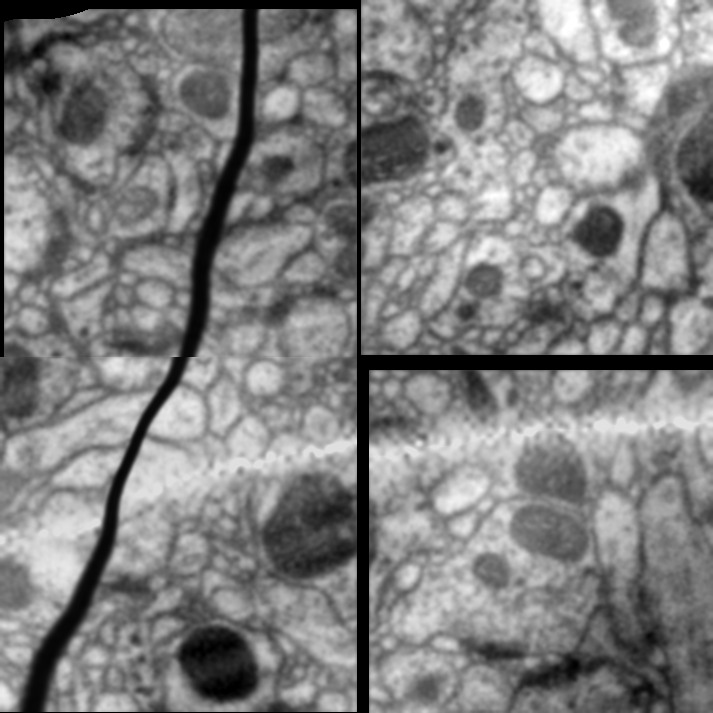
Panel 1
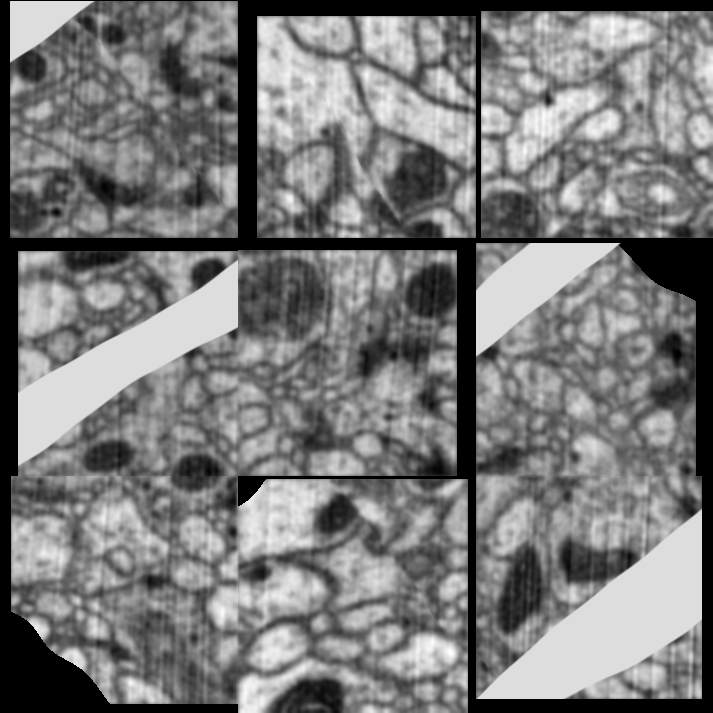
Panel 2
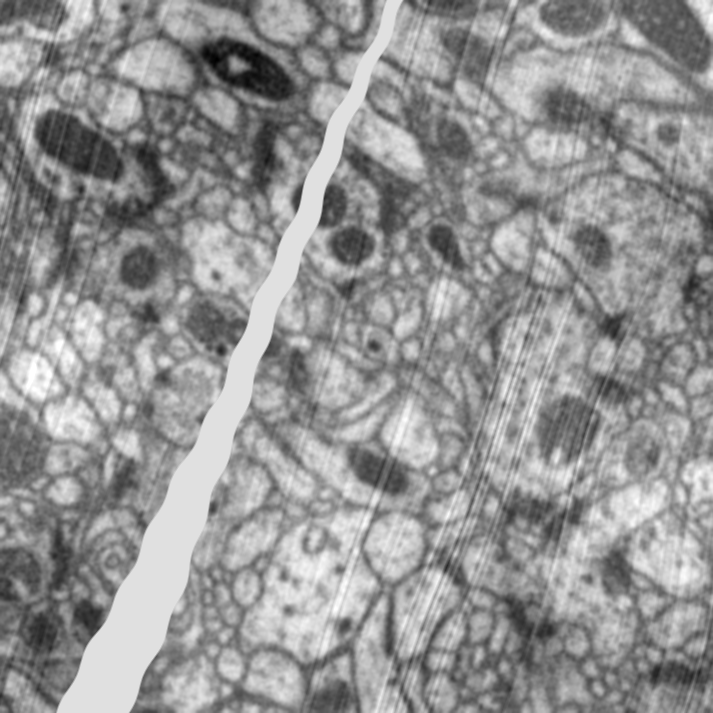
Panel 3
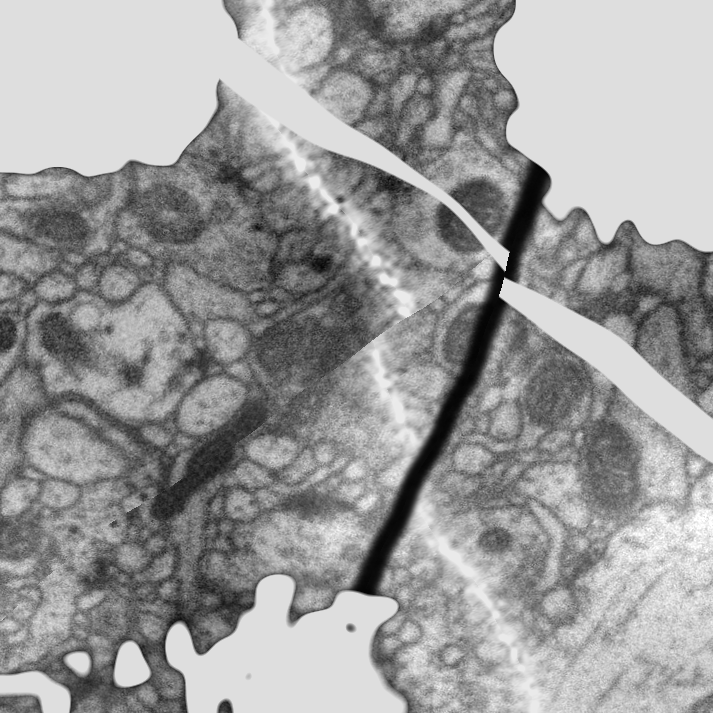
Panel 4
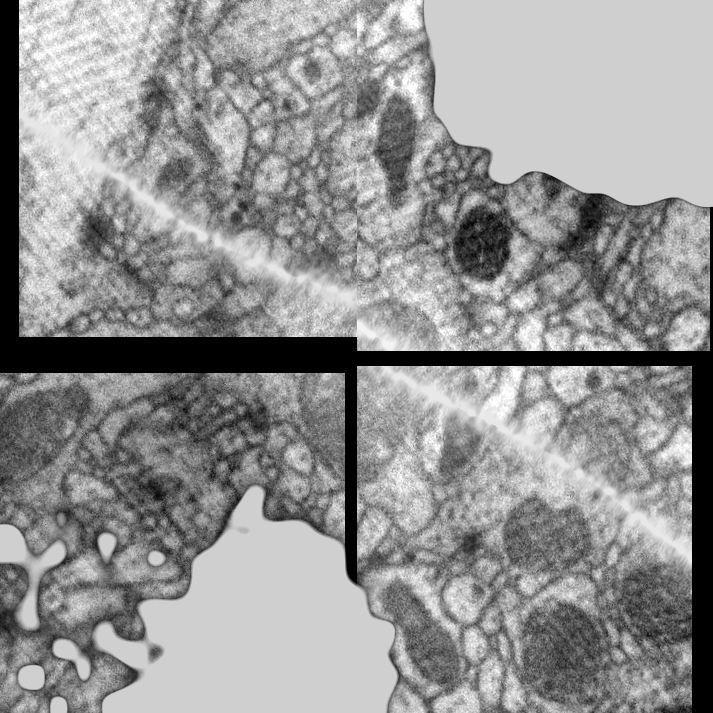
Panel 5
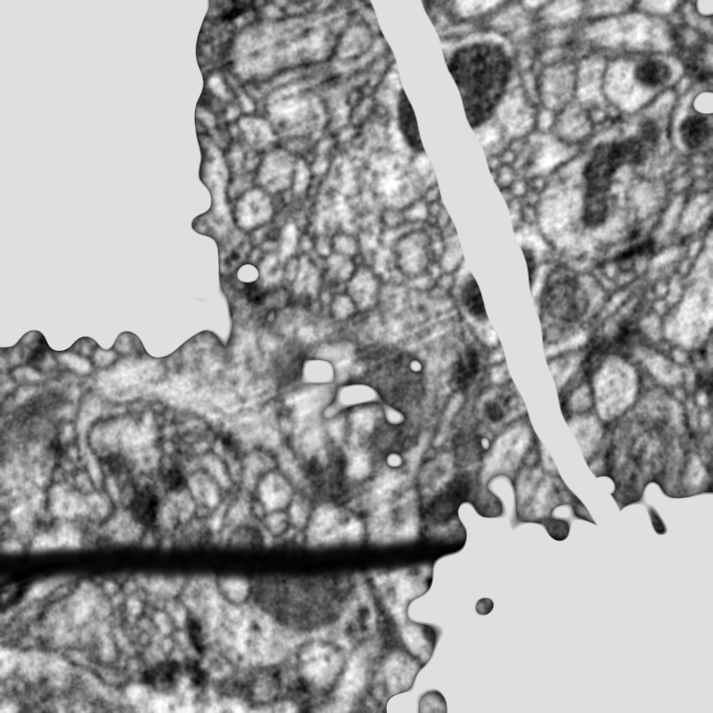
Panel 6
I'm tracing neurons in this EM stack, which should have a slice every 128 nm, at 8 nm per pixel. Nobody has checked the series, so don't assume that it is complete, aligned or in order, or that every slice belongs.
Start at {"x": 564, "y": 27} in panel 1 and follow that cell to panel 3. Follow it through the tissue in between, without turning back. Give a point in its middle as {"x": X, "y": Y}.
{"x": 4, "y": 64}

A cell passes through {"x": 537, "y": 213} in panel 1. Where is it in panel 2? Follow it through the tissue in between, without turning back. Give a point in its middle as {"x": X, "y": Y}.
{"x": 107, "y": 294}

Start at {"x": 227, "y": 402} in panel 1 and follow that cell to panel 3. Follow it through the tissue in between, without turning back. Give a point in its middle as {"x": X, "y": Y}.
{"x": 439, "y": 509}

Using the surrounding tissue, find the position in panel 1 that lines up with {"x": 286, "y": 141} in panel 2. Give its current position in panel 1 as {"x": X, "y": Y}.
{"x": 109, "y": 323}

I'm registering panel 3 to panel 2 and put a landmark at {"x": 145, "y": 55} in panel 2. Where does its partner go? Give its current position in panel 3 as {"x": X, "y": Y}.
{"x": 458, "y": 308}

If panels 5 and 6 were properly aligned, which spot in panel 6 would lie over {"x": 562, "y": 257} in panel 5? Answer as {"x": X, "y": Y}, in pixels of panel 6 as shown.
{"x": 597, "y": 272}

